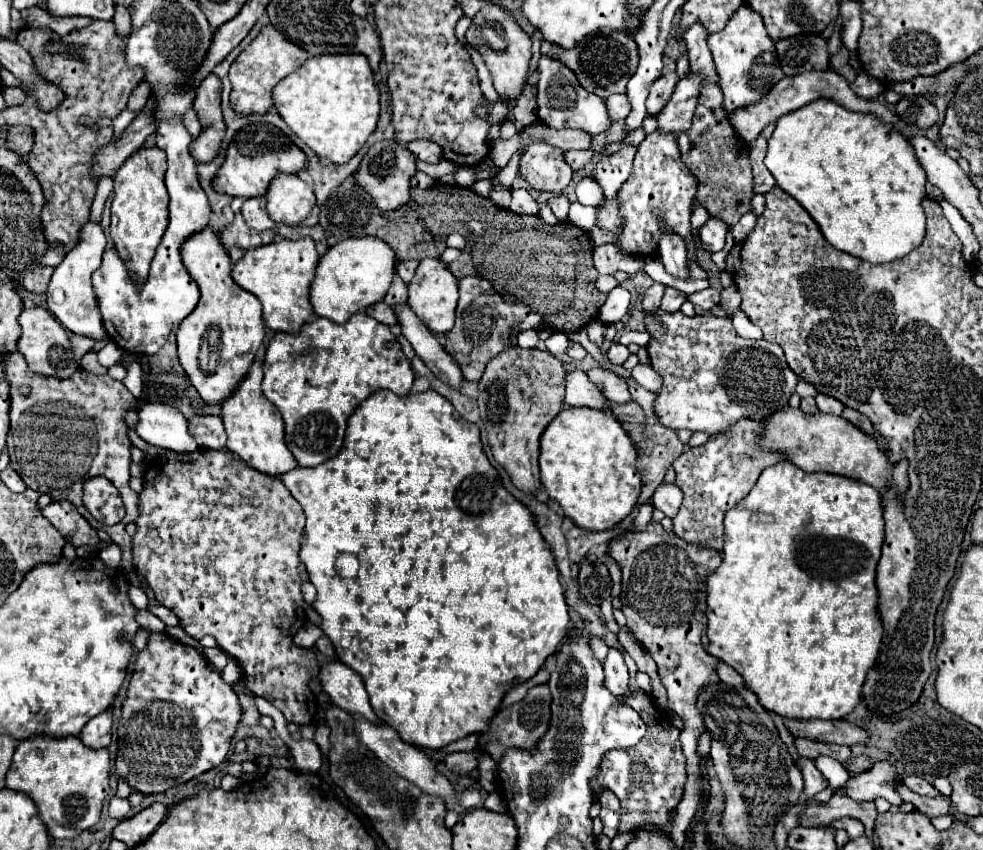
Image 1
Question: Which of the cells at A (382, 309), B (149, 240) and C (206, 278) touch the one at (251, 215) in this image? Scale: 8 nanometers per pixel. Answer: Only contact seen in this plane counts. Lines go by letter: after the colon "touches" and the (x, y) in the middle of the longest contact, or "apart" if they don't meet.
A: apart
B: apart
C: apart

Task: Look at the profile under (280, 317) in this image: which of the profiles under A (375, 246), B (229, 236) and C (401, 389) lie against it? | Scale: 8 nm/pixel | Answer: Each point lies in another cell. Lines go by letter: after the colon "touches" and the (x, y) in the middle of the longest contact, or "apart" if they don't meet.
A: touches (309, 287)
B: touches (261, 245)
C: touches (291, 332)

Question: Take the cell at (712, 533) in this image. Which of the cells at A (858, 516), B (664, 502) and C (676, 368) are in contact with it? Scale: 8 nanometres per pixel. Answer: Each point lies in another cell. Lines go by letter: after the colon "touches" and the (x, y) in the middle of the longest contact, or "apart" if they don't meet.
A: touches (742, 499)
B: touches (681, 500)
C: touches (735, 422)

